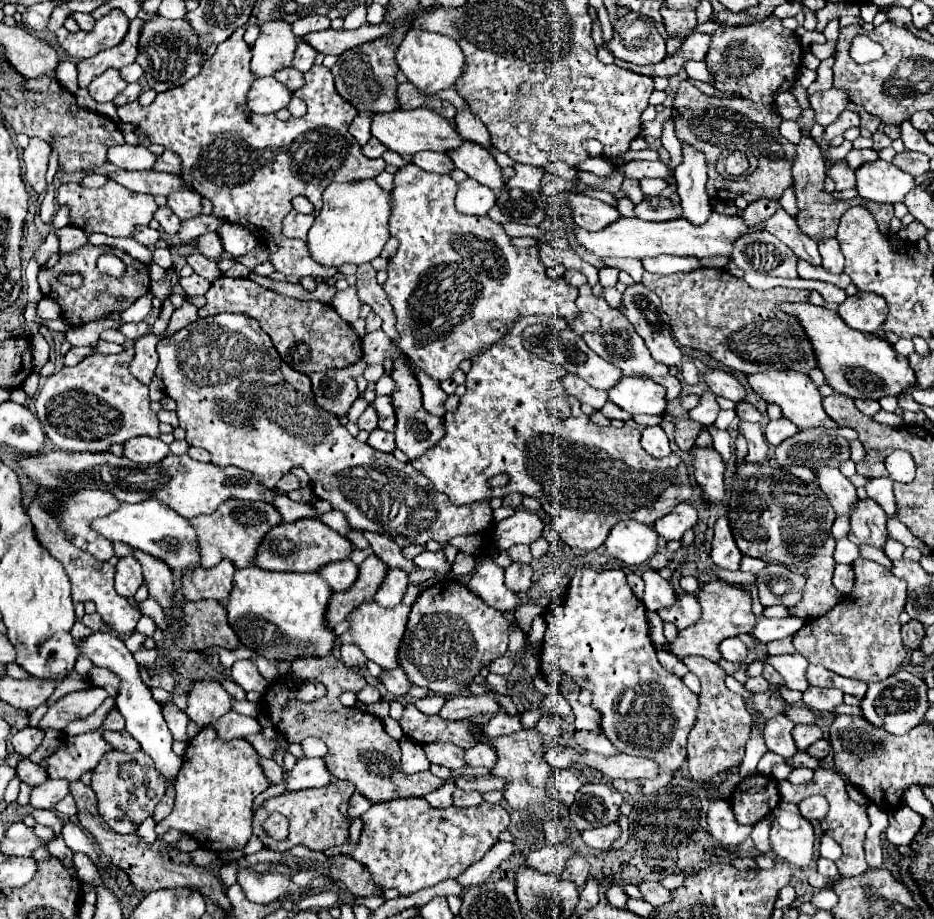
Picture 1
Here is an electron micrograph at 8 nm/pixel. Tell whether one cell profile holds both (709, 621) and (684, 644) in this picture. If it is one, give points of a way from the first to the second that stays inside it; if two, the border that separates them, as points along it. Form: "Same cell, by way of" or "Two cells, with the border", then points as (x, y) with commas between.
Same cell, by way of (701, 634)

